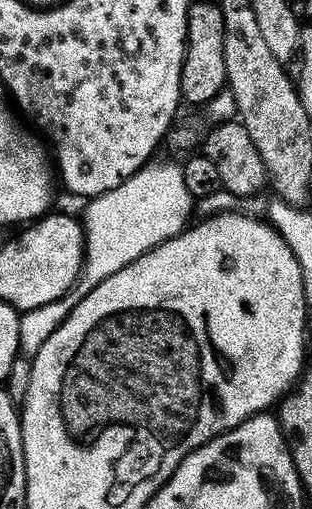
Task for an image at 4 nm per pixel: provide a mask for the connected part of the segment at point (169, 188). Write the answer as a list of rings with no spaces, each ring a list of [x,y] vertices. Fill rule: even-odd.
[[[177,160],[154,164],[147,163],[124,183],[120,183],[120,187],[85,202],[86,214],[81,214],[80,220],[86,234],[86,256],[82,262],[82,276],[76,286],[77,291],[65,293],[44,307],[27,309],[19,316],[20,349],[23,354],[33,355],[40,351],[40,347],[44,347],[44,339],[48,339],[48,335],[56,331],[72,307],[80,303],[82,294],[92,291],[92,287],[108,279],[108,275],[116,275],[116,271],[140,259],[140,255],[187,228],[193,214],[194,198],[184,186],[181,164]]]

